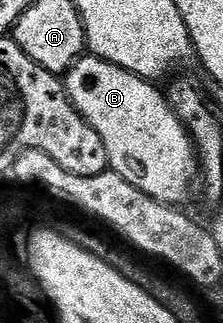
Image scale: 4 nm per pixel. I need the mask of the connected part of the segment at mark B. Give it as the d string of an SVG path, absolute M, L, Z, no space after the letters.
M80 57L71 70L66 72L65 86L71 103L97 129L101 141L105 145L105 153L111 162L110 170L115 171L129 185L141 189L158 203L168 205L183 205L187 194L191 191L191 182L197 179L197 156L195 144L185 125L173 113L166 94L158 91L156 84L149 79L142 79L140 75L129 73L117 65L98 57Z

